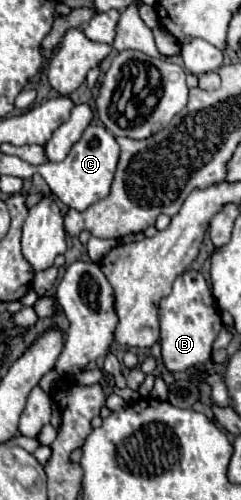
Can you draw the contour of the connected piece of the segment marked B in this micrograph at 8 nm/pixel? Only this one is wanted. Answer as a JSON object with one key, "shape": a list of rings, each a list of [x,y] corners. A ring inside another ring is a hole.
{"shape":[[[185,271],[173,283],[173,291],[159,303],[161,323],[161,355],[169,371],[187,371],[203,367],[211,359],[211,347],[223,323],[211,289],[199,271]]]}

